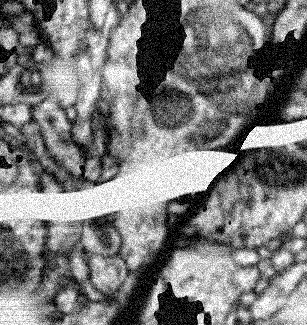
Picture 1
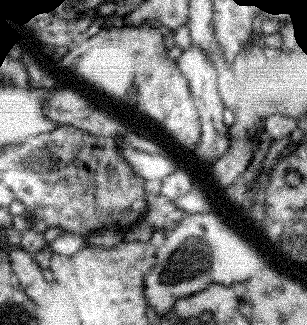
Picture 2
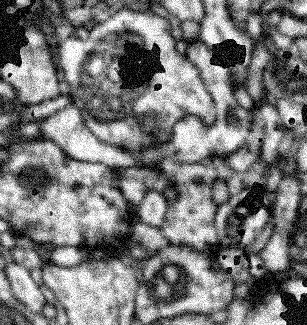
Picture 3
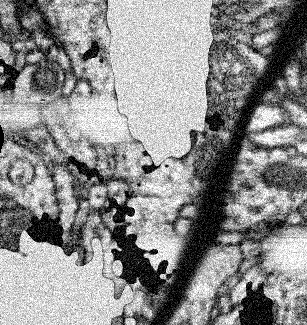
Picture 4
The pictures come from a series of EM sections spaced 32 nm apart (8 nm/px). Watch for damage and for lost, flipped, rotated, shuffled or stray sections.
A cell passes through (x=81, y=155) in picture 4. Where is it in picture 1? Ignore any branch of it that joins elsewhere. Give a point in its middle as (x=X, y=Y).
(x=56, y=127)

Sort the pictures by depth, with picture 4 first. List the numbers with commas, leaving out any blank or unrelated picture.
4, 1, 2, 3

